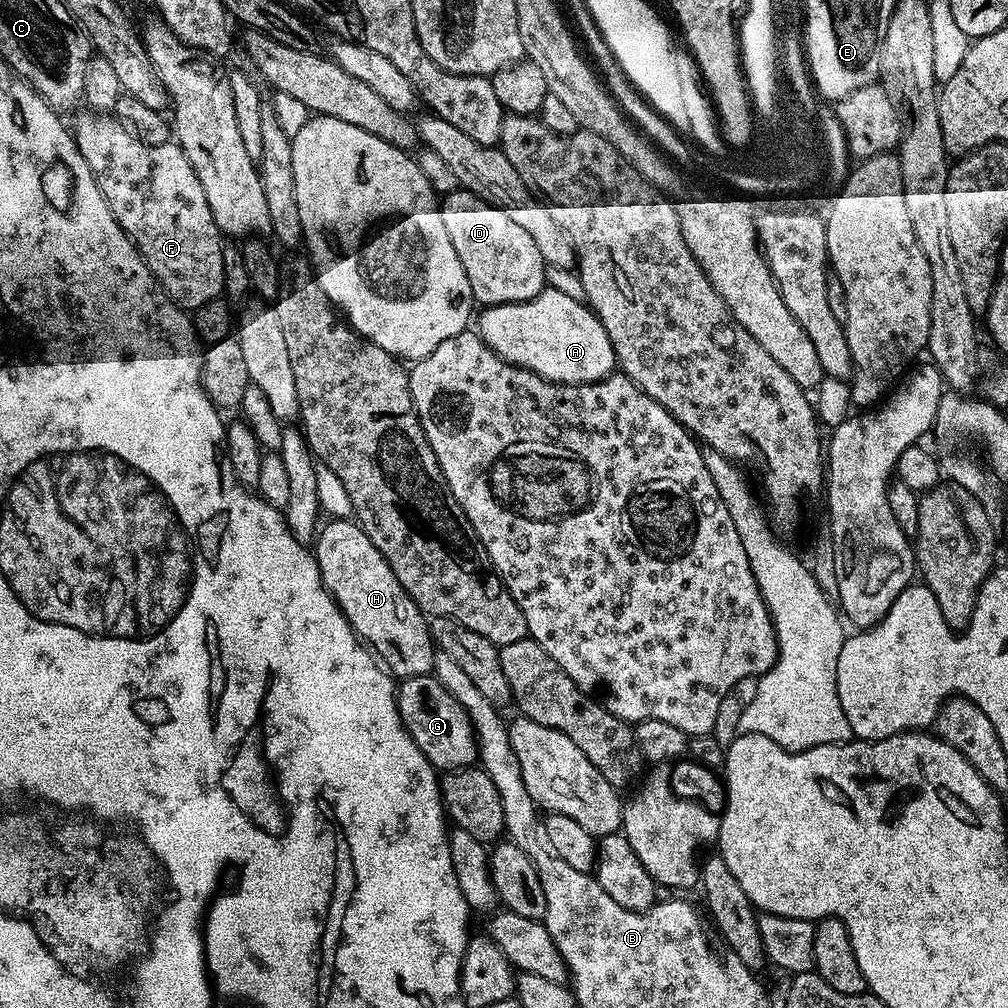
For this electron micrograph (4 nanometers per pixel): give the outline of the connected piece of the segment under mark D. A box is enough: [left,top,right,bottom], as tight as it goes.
[440,190,546,306]

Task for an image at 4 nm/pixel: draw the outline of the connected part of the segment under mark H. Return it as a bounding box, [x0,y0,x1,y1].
[314,518,437,677]

